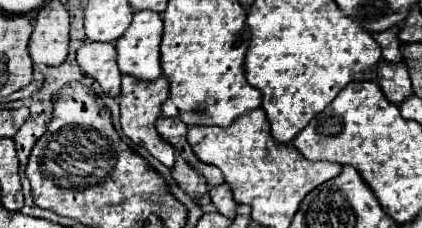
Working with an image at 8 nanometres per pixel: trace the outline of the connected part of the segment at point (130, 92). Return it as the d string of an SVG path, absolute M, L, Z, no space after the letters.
M122 76L122 94L120 94L120 122L122 122L122 132L136 144L142 144L158 162L164 166L172 168L174 166L174 152L164 144L164 140L158 138L156 132L156 118L160 116L160 106L168 98L168 80L164 76L156 80L138 80L134 76Z

